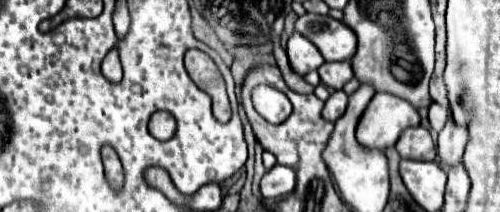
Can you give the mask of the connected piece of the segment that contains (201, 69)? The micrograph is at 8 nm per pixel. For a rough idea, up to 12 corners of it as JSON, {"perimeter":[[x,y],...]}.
{"perimeter":[[197,48],[185,68],[197,88],[211,96],[215,118],[231,116],[225,80],[213,58]]}

